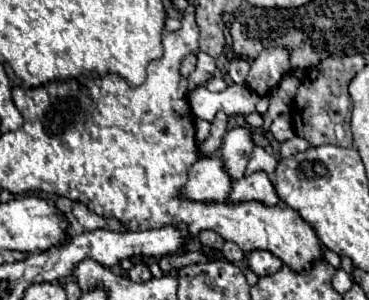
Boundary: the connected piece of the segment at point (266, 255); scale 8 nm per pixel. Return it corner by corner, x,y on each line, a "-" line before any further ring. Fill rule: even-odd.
254,250
254,252
248,254
248,268
252,272
256,272
258,278
274,274
276,270
280,270
280,266
282,266
282,262
266,250

